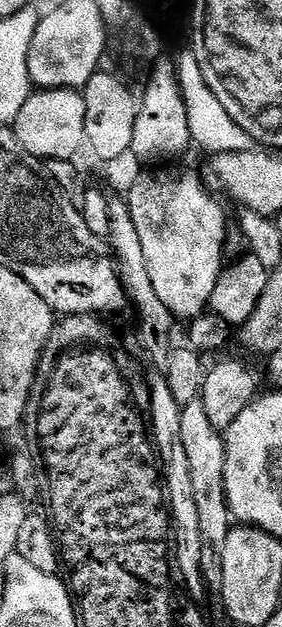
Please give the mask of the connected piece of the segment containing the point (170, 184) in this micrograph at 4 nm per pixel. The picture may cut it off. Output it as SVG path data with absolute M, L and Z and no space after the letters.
M177 166L142 171L141 177L128 192L127 203L131 218L135 218L135 230L139 230L139 242L147 258L147 270L151 274L155 294L159 294L163 306L167 306L174 318L192 322L198 316L206 315L212 291L223 271L221 247L225 244L225 212L213 201L214 193L200 175L197 177L193 172L180 172L173 167Z

